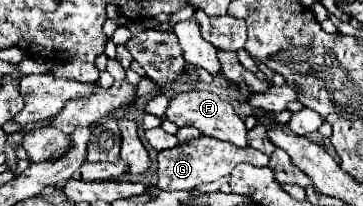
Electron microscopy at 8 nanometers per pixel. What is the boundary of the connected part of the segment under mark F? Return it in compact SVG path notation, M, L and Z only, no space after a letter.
M218 77L210 84L201 84L201 88L197 87L192 92L184 92L178 94L170 100L170 108L166 112L166 118L170 122L174 122L176 126L194 126L198 128L202 134L218 138L218 140L226 140L234 146L248 146L248 138L246 138L246 128L244 122L236 116L236 112L230 106L230 96L238 94L237 91L232 91L226 87L224 82Z

